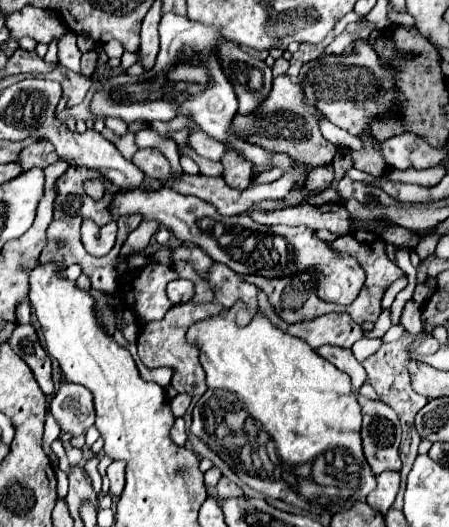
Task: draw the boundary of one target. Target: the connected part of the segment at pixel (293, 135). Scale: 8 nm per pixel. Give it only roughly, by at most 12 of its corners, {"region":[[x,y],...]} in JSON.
{"region":[[287,75],[273,79],[259,115],[235,115],[235,133],[311,167],[337,147],[323,115]]}

